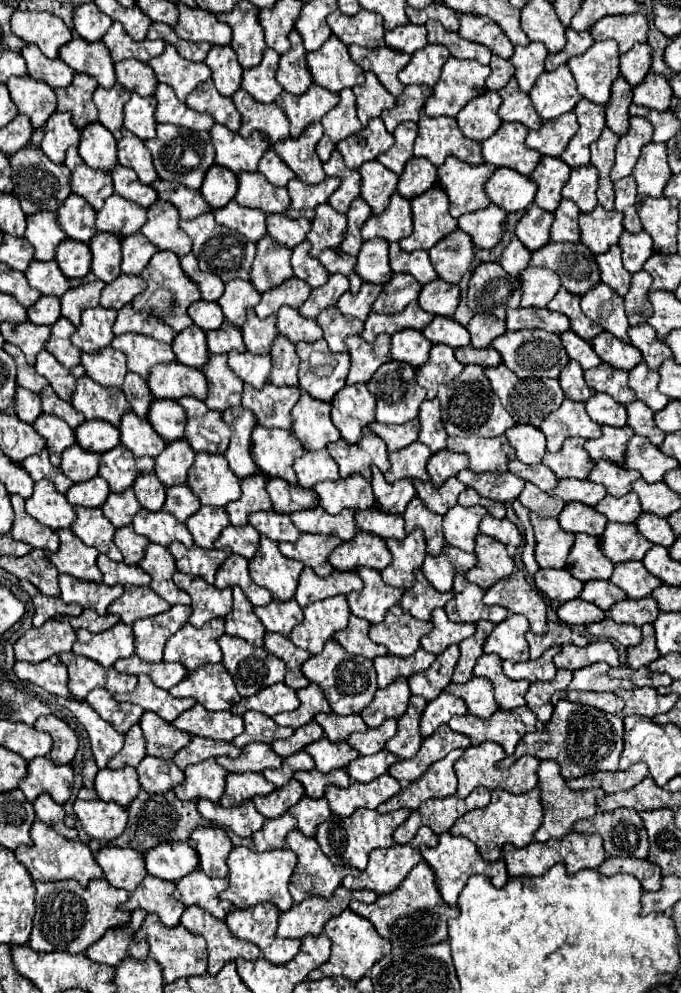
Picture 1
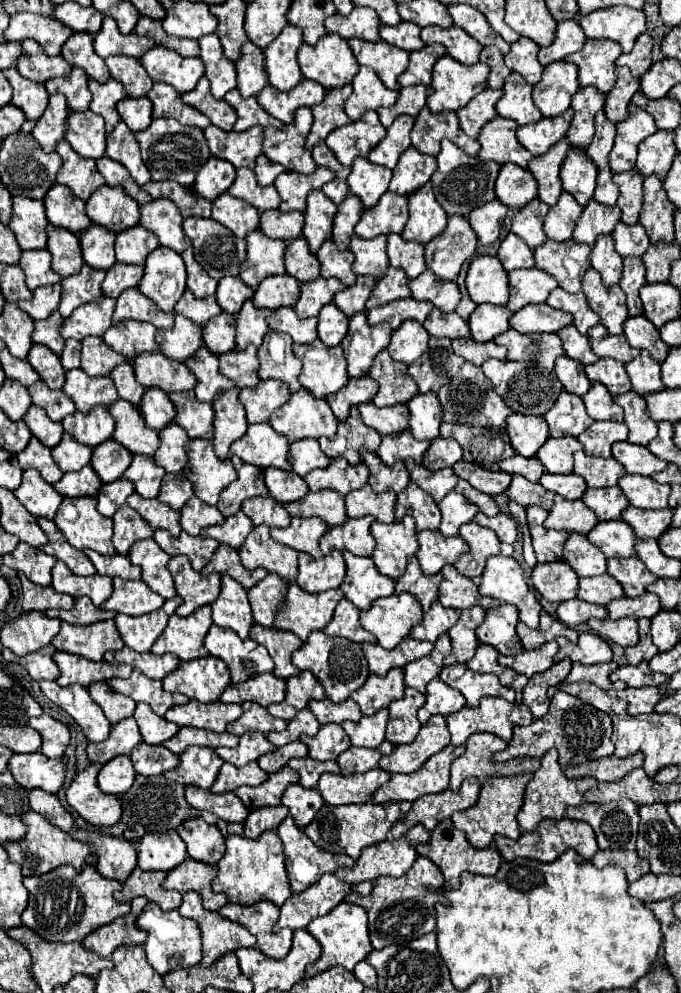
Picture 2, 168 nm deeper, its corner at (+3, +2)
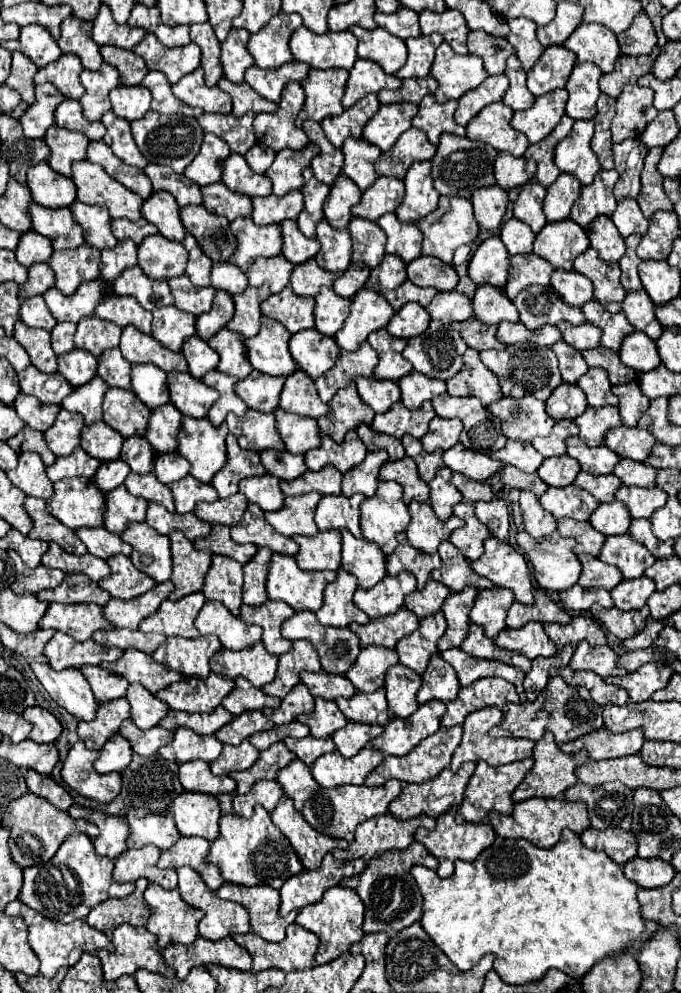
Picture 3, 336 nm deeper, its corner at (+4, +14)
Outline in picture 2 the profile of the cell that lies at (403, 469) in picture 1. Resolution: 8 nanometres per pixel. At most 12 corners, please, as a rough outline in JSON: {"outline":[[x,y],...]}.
{"outline":[[410,430],[382,436],[380,460],[392,466],[412,458],[422,464],[430,442],[418,442]]}

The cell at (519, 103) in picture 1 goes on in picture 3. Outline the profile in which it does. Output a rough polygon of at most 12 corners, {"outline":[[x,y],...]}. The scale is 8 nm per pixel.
{"outline":[[513,54],[507,60],[509,88],[503,102],[527,110],[535,96],[525,86],[525,70]]}

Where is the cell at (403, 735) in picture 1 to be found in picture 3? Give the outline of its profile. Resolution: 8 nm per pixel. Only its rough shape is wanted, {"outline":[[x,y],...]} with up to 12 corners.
{"outline":[[397,664],[387,672],[389,712],[409,718],[421,676]]}

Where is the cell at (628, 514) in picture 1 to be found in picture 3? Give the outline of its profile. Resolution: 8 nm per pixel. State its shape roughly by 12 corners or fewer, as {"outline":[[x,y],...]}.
{"outline":[[579,472],[575,486],[599,502],[613,502],[621,482],[613,474]]}

